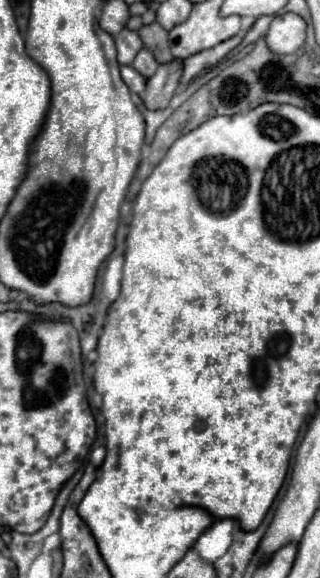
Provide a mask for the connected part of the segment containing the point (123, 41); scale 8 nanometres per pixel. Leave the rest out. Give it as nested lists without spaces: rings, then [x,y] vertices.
[[[124,28],[120,34],[116,34],[114,42],[116,42],[120,64],[132,64],[138,50],[142,50],[142,40],[140,40],[138,32],[132,32],[128,28]]]

